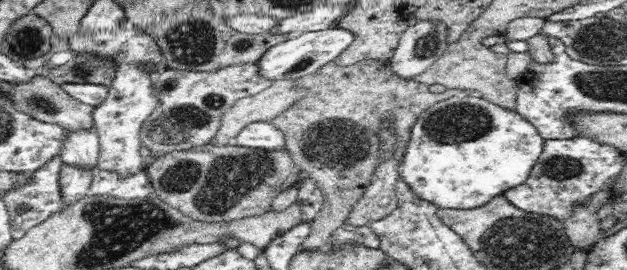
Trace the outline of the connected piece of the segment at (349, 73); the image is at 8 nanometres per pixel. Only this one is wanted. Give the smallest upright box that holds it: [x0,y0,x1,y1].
[270,59,477,251]

